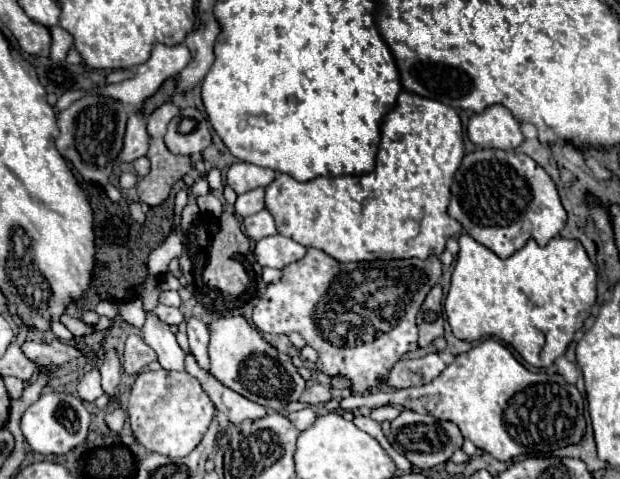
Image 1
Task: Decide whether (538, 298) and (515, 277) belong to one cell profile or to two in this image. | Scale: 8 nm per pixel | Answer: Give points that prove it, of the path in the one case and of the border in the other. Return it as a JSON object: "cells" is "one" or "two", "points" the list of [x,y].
{"cells":"one","points":[[531,284],[513,282]]}

